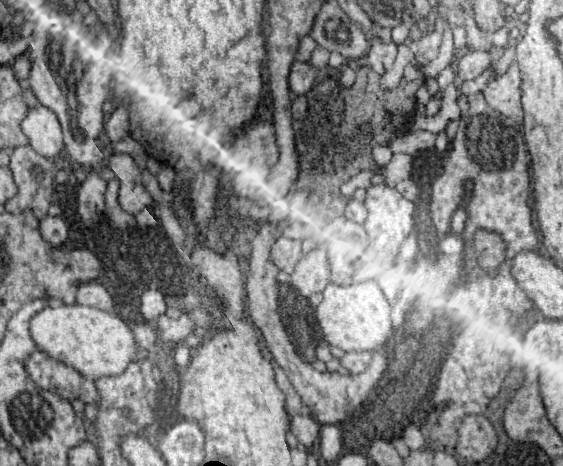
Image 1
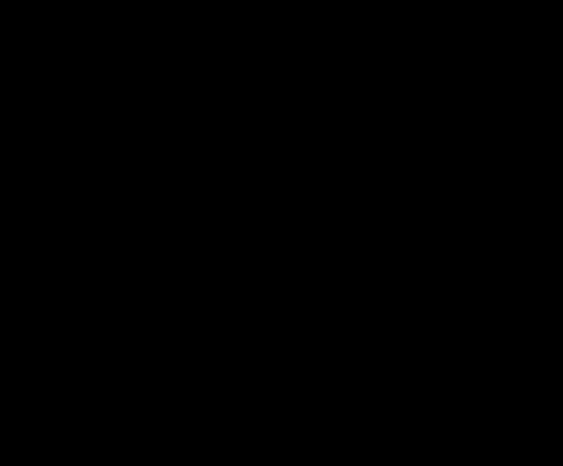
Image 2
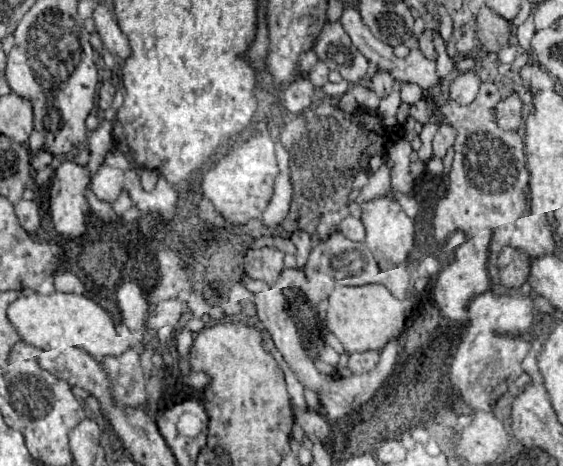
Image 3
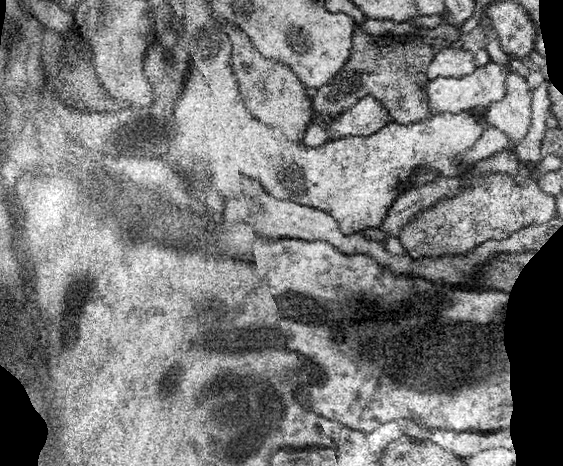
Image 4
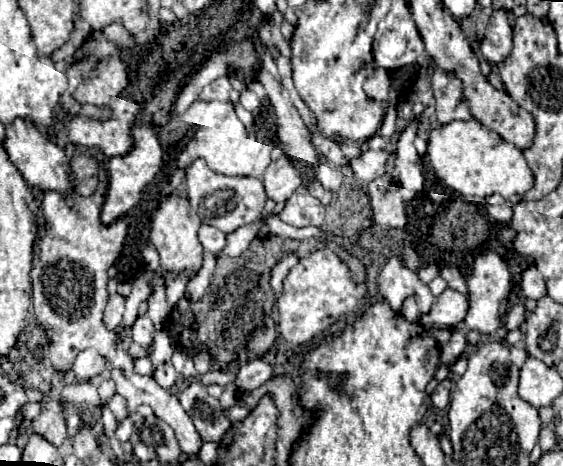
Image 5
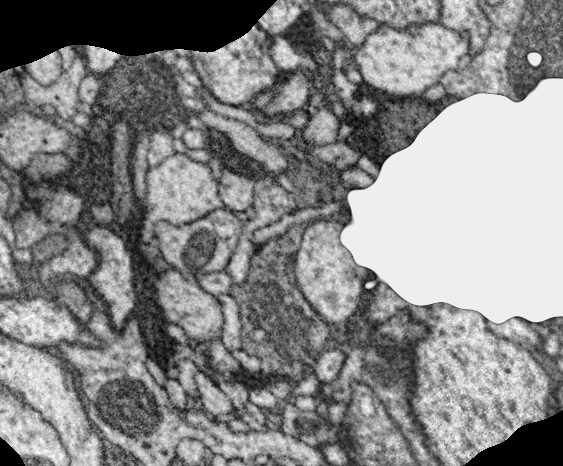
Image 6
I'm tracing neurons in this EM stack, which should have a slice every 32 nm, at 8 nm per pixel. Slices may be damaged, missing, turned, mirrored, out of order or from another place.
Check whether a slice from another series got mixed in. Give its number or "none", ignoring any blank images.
4

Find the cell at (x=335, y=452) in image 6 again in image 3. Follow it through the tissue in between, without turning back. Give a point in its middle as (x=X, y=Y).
(x=335, y=8)

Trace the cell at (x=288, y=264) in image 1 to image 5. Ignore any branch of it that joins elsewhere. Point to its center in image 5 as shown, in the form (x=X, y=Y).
(x=302, y=209)

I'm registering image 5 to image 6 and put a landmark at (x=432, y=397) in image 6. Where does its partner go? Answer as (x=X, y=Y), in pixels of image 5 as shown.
(x=321, y=458)

